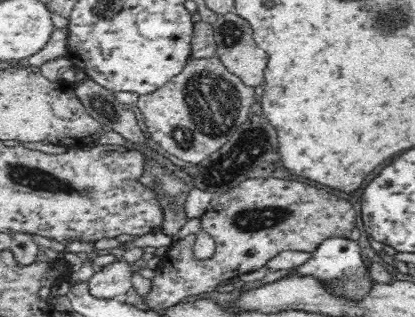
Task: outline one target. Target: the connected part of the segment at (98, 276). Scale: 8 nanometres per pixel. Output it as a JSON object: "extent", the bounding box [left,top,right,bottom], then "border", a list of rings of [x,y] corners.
{"extent":[89,258,133,298],"border":[[[121,258],[100,268],[89,281],[91,294],[105,298],[123,298],[131,289],[133,264]]]}

